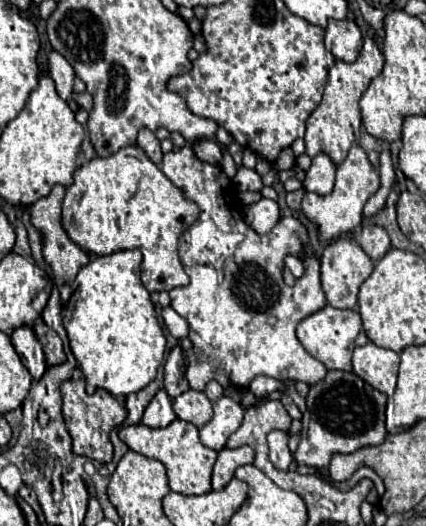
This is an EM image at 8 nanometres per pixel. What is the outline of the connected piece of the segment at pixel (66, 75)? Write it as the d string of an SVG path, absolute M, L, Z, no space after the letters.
M52 51L50 57L48 57L48 71L56 83L56 89L58 89L58 95L62 99L70 99L72 97L72 83L74 83L74 69L70 67L70 63L58 53L58 51Z

